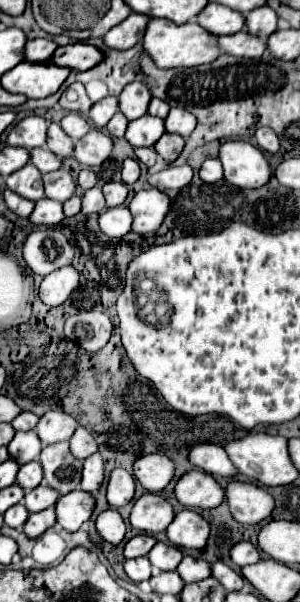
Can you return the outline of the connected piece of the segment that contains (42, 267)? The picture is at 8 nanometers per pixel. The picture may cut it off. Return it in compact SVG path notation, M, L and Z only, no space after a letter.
M59 229L35 231L27 237L23 245L23 259L33 273L45 277L55 269L71 265L75 257L73 247Z

